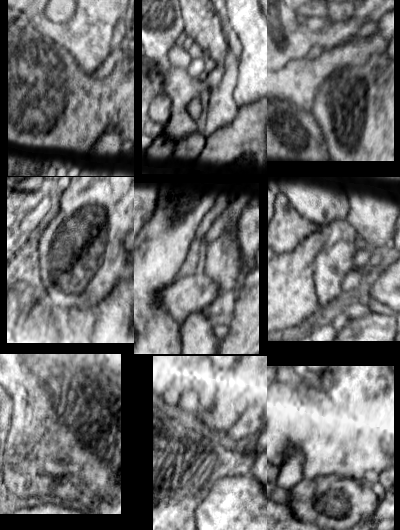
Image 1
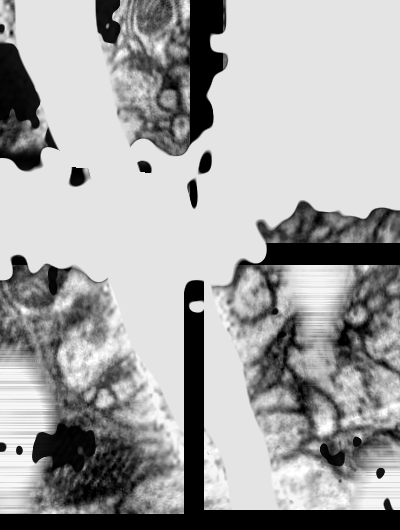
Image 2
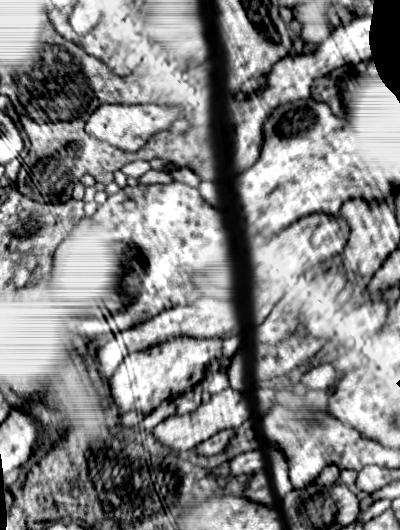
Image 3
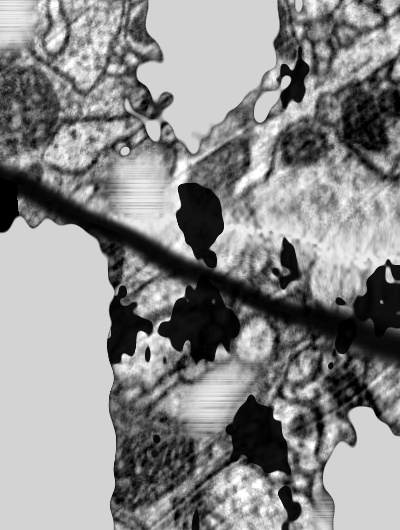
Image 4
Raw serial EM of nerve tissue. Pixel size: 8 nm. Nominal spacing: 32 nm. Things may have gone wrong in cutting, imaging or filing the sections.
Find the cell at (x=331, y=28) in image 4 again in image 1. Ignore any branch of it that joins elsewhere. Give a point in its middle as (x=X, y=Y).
(x=318, y=9)

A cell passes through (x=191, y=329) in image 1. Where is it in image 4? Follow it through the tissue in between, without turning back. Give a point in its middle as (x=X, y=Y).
(x=256, y=344)

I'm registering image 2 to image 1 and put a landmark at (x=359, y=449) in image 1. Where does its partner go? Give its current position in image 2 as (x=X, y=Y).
(x=386, y=408)

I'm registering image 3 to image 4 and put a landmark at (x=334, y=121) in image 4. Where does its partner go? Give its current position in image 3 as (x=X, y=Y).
(x=330, y=99)

